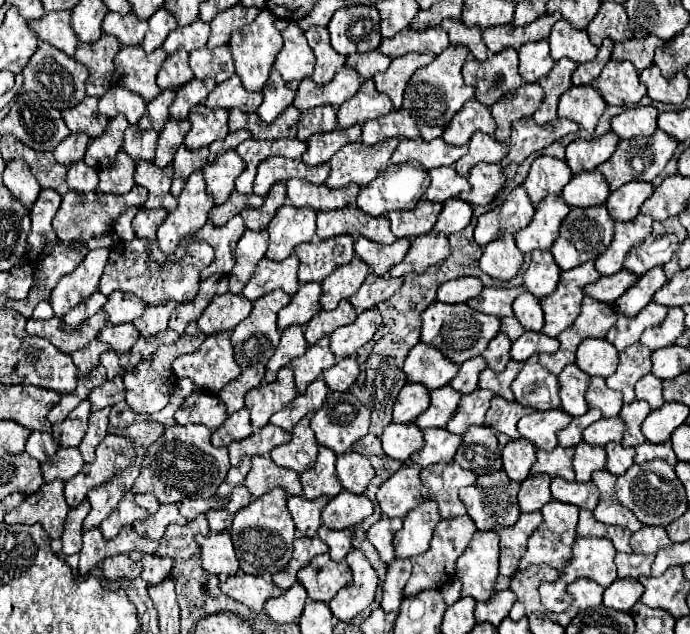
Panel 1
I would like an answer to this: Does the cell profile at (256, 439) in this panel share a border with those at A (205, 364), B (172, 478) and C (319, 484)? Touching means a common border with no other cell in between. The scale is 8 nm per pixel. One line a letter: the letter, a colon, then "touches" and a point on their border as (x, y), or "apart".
A: apart
B: touches (229, 457)
C: apart

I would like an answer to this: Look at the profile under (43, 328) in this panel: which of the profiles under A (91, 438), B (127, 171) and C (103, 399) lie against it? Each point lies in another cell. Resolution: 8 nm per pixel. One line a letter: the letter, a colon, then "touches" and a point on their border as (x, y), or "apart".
A: apart
B: apart
C: apart

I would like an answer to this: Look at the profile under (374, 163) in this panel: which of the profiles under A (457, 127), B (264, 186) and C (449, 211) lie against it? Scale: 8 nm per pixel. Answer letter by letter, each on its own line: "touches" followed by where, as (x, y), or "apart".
A: apart
B: touches (329, 172)
C: apart

